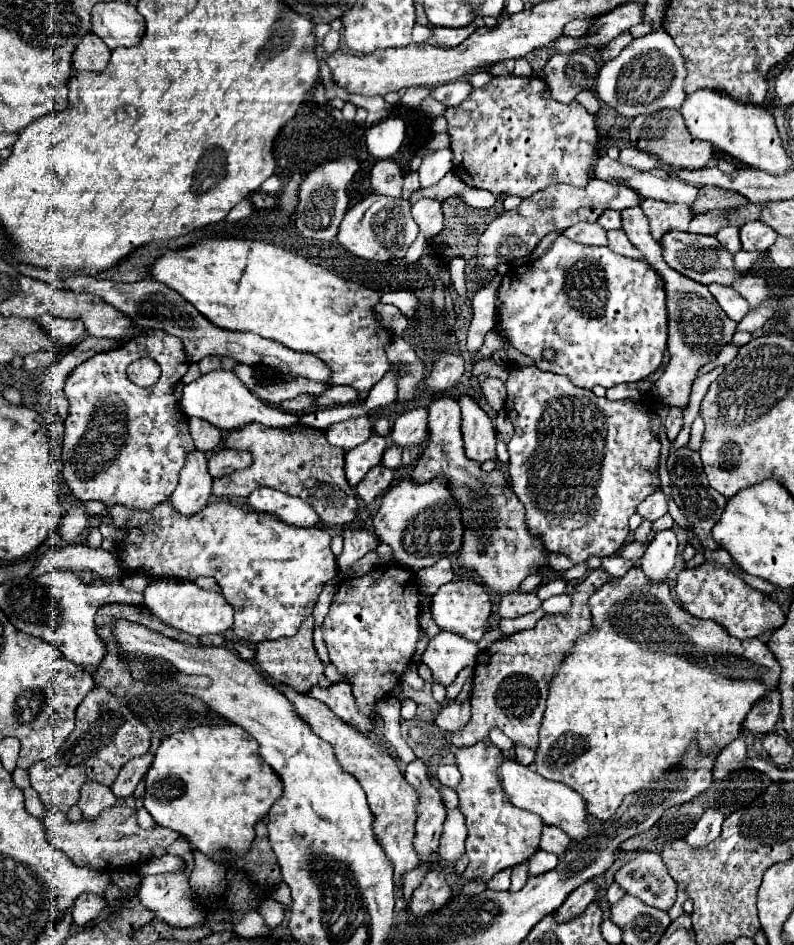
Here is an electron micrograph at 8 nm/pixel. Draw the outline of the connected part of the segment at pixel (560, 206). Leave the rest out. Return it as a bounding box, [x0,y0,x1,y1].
[476,178,642,272]

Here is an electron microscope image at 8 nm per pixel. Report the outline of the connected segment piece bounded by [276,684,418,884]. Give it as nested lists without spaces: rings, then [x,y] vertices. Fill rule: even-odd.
[[[276,684],[276,690],[280,690],[294,704],[294,710],[300,714],[300,718],[304,718],[304,722],[308,722],[308,726],[314,730],[314,734],[320,736],[324,742],[328,742],[334,748],[340,768],[344,772],[352,774],[360,782],[362,790],[366,792],[368,806],[374,814],[372,830],[376,834],[376,840],[384,848],[384,852],[392,858],[394,882],[400,884],[402,874],[416,868],[416,862],[418,862],[418,856],[412,846],[412,840],[416,834],[414,824],[416,824],[416,804],[418,804],[418,796],[416,796],[414,788],[404,780],[396,760],[380,744],[372,742],[368,736],[364,736],[356,728],[344,724],[340,718],[336,718],[336,714],[332,714],[332,710],[328,710],[328,706],[324,706],[322,702],[310,698],[308,694],[300,694],[284,684]]]

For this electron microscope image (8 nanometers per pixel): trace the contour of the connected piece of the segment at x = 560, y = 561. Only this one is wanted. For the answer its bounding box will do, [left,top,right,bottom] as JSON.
[548,553,575,572]

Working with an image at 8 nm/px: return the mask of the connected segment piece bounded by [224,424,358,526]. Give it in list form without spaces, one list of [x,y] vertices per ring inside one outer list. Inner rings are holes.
[[[246,424],[228,434],[226,448],[252,452],[252,466],[232,474],[232,496],[248,496],[252,490],[268,486],[290,496],[306,500],[326,526],[342,526],[356,518],[358,500],[344,474],[346,450],[326,442],[324,432],[306,424],[292,428],[268,428],[264,424]]]

